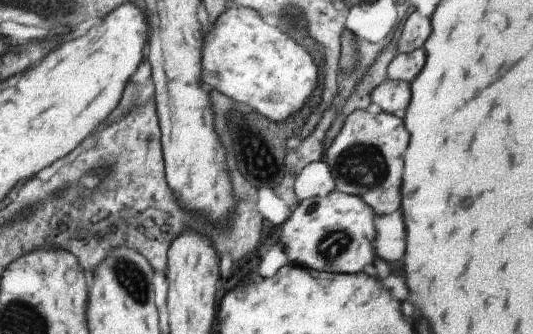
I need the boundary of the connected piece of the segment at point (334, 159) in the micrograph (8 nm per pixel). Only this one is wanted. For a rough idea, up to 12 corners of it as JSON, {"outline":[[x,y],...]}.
{"outline":[[357,110],[322,160],[377,214],[401,206],[409,132]]}

